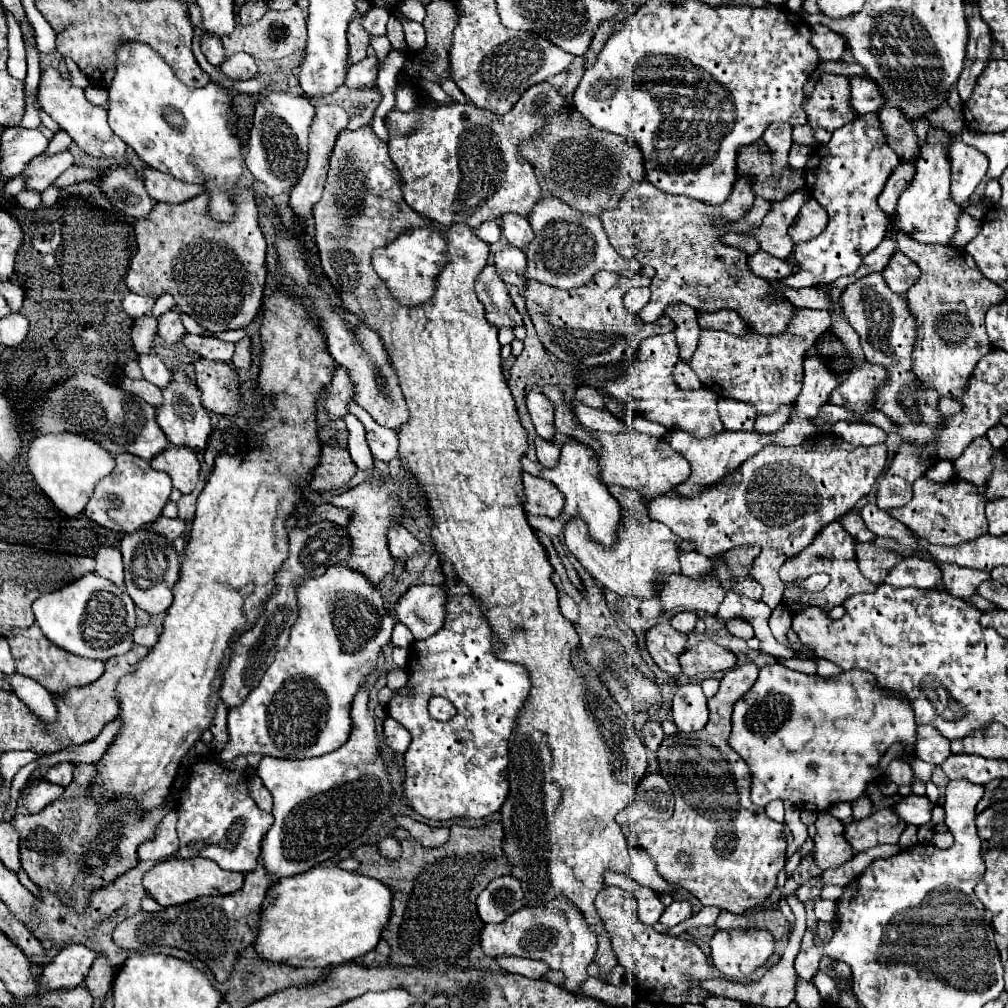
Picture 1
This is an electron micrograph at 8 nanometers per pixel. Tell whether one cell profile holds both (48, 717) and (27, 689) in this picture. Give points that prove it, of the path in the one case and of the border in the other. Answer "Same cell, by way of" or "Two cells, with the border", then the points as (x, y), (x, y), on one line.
Same cell, by way of (38, 703)

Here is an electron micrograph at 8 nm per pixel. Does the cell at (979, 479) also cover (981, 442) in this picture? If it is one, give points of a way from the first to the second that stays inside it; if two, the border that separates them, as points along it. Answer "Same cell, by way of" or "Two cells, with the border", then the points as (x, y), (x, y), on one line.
Same cell, by way of (971, 453)

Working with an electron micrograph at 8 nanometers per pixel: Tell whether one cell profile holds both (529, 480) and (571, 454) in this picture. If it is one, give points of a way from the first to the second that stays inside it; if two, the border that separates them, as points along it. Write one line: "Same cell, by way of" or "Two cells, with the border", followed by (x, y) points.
Two cells, with the border (542, 478), (551, 481), (562, 492), (564, 500), (563, 511), (562, 514), (557, 518)

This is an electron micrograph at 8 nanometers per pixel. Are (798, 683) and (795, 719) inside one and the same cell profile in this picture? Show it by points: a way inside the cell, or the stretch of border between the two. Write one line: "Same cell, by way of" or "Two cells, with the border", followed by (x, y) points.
Same cell, by way of (799, 701)

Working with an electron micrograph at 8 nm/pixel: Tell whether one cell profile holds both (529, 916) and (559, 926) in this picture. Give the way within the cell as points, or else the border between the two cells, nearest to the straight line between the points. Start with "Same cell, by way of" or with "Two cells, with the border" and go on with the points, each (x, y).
Same cell, by way of (538, 919)

